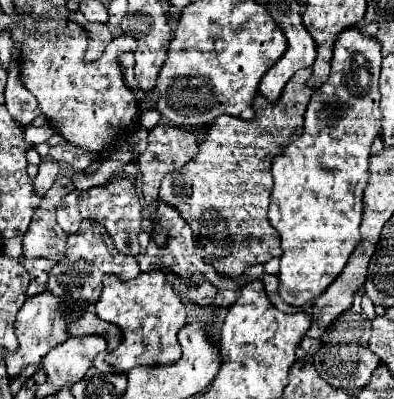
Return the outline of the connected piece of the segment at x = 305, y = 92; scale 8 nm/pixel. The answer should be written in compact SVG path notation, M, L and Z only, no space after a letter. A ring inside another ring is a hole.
M310 69L298 71L276 103L258 95L256 117L252 121L218 117L210 127L206 141L200 143L194 161L170 173L160 185L158 199L172 205L190 225L196 241L196 255L224 277L238 277L250 265L282 257L278 233L270 227L266 213L272 185L270 165L272 157L284 153L284 141L296 139L302 133L304 111L314 93L306 85L310 75Z

